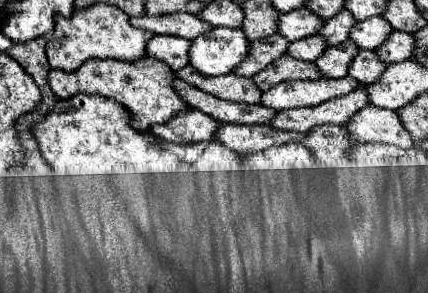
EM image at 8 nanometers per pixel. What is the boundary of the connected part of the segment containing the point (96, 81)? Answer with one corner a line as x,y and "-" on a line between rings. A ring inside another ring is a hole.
150,56
140,58
138,62
122,62
122,60
86,60
78,70
74,72
62,72
62,70
50,70
48,84
52,92
64,100
78,92
82,94
100,94
104,98
112,98
118,104
122,104
126,110
130,110
130,126
134,130
150,130
156,122
168,122
174,114
188,110
188,104
182,102
182,98
174,92
172,80
174,72
164,66
164,62
158,62

